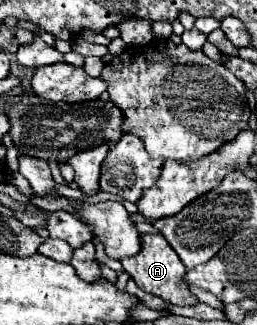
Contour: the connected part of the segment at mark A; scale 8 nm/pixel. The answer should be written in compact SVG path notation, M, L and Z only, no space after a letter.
M145 234L143 236L143 246L141 252L137 256L129 256L125 260L121 260L125 272L135 280L135 284L153 296L159 296L161 300L169 302L169 304L177 304L177 306L195 306L197 298L189 292L189 286L185 282L185 272L187 268L181 264L179 256L173 252L173 248L169 248L165 236L161 234Z

